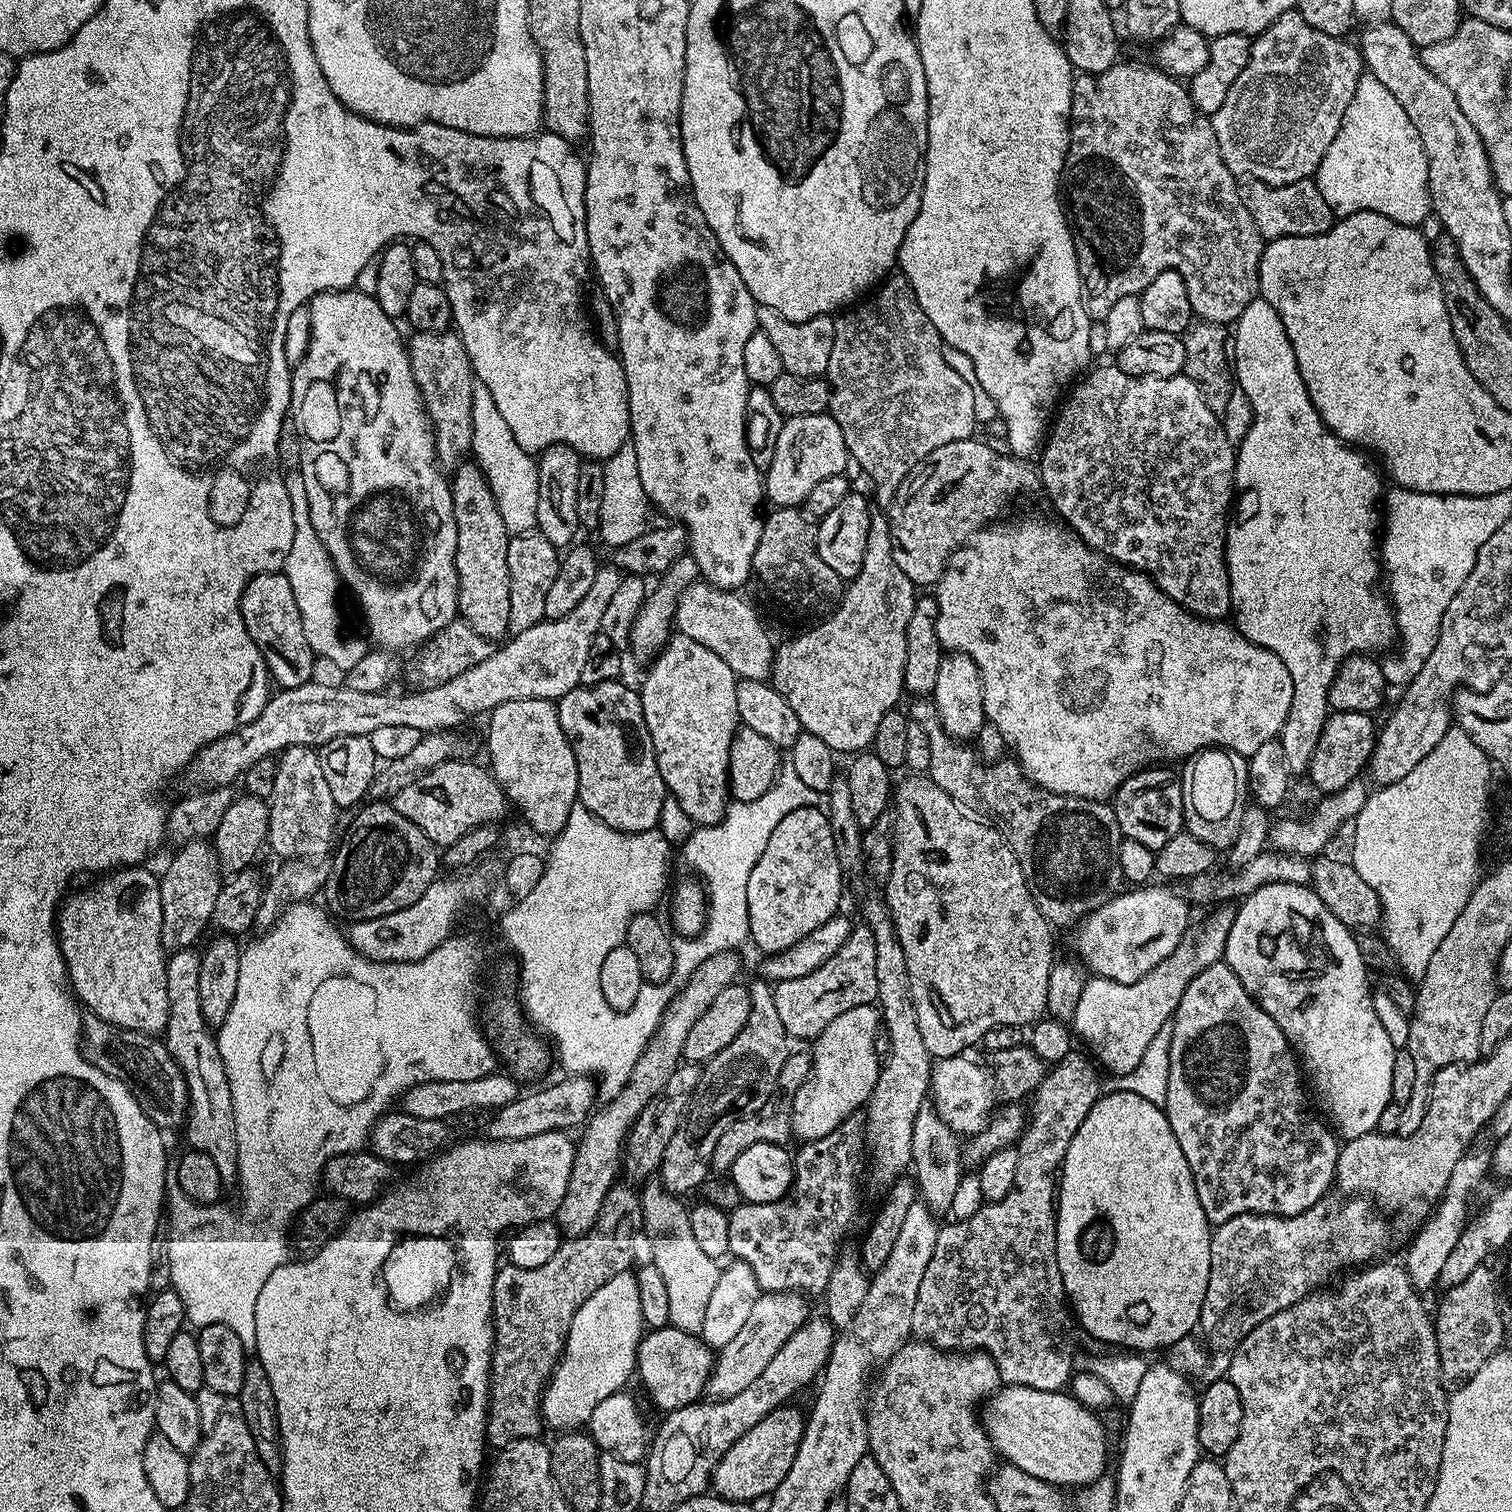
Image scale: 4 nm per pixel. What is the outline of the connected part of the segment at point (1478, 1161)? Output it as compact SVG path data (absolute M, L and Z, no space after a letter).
M1479 1144L1469 1148L1462 1158L1458 1158L1454 1171L1450 1173L1450 1182L1446 1182L1446 1190L1436 1201L1428 1219L1419 1225L1417 1232L1420 1233L1413 1238L1412 1245L1408 1248L1408 1260L1406 1259L1408 1276L1412 1279L1412 1285L1418 1290L1437 1287L1442 1266L1446 1258L1450 1258L1450 1250L1458 1246L1458 1238L1464 1232L1464 1226L1470 1218L1468 1203L1472 1200L1472 1191L1475 1190L1476 1184L1482 1183L1487 1176L1490 1176L1492 1148L1489 1145Z

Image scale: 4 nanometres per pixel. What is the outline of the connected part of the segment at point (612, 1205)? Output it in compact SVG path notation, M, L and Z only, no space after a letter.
M617 1182L606 1194L594 1226L586 1234L565 1239L550 1262L533 1268L510 1263L497 1267L492 1295L488 1421L484 1431L493 1449L541 1435L541 1396L564 1352L571 1319L600 1286L633 1267L636 1231L641 1231L643 1222L641 1193Z

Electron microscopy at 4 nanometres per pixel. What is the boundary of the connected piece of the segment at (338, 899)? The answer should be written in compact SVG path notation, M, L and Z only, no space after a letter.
M368 802L356 814L344 841L335 845L331 857L327 884L322 889L322 896L328 899L327 911L333 917L355 922L406 910L406 906L418 902L437 880L439 872L436 871L442 868L441 853L414 822L402 818L391 803Z

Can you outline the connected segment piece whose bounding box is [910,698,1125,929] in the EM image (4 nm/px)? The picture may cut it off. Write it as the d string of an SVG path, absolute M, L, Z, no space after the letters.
M920 698L913 704L916 705L910 711L911 719L922 726L922 730L926 730L926 738L930 738L930 766L927 775L939 788L946 790L946 794L950 794L950 798L954 798L954 802L961 808L983 818L1002 834L1022 866L1022 874L1028 883L1032 901L1049 925L1057 929L1071 929L1121 891L1125 883L1122 866L1118 866L1118 846L1122 837L1116 809L1111 803L1063 796L1039 788L1024 775L1019 763L1012 758L1000 760L997 764L983 764L976 757L972 746L946 734L931 699Z

